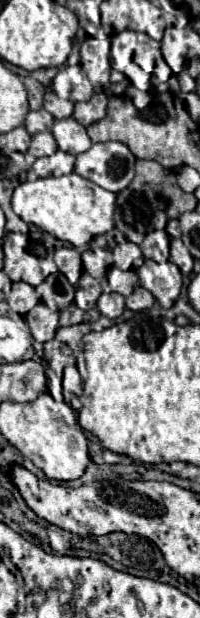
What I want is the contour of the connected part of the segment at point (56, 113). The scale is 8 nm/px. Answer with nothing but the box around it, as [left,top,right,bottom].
[45,90,73,118]

